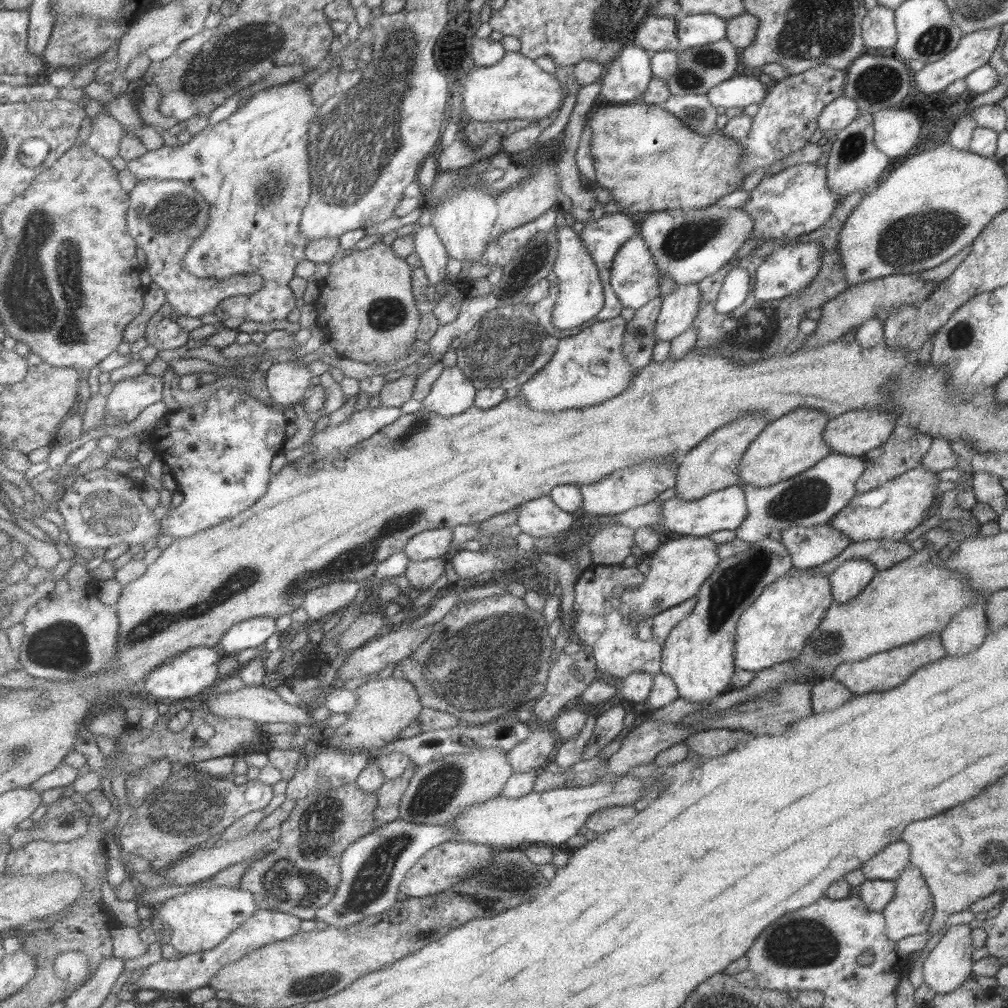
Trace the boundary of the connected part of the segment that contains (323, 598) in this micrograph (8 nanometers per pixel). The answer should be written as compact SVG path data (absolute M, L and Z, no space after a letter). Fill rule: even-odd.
M332 582L314 588L306 596L302 606L310 616L310 622L324 621L333 614L342 613L354 604L362 582Z

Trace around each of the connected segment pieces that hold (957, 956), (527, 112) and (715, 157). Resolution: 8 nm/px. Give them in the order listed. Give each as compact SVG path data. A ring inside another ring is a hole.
M955 924L947 928L937 945L926 956L922 964L923 983L935 994L955 991L972 972L971 929L966 924Z
M507 52L505 58L491 66L475 66L463 78L457 78L457 84L461 84L460 95L463 106L463 116L471 121L501 122L513 119L534 120L539 122L541 118L553 116L553 112L561 106L563 90L556 76L547 74L541 70L541 66L530 57L518 52Z
M640 101L631 103L621 103L612 106L604 106L593 112L589 118L591 125L591 163L594 166L596 182L595 185L601 188L607 188L612 196L611 200L615 201L622 208L623 212L633 215L638 212L685 212L691 209L705 208L714 204L716 199L725 196L728 192L738 188L743 178L747 174L742 174L736 167L738 162L741 162L743 154L745 154L745 146L742 142L733 141L726 136L723 136L719 129L710 132L709 136L701 136L688 126L685 126L676 116L669 114L665 109L655 104L645 104Z

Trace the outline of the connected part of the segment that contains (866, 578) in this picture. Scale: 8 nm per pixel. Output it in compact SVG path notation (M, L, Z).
M847 560L835 568L828 581L832 587L832 600L843 604L855 598L867 586L877 569L863 560Z

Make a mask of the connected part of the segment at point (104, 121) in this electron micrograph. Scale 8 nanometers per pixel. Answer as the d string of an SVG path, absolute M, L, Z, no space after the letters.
M102 105L93 121L93 131L87 138L87 146L111 161L115 156L120 156L121 143L126 137L124 128L119 120L110 115L106 106Z

